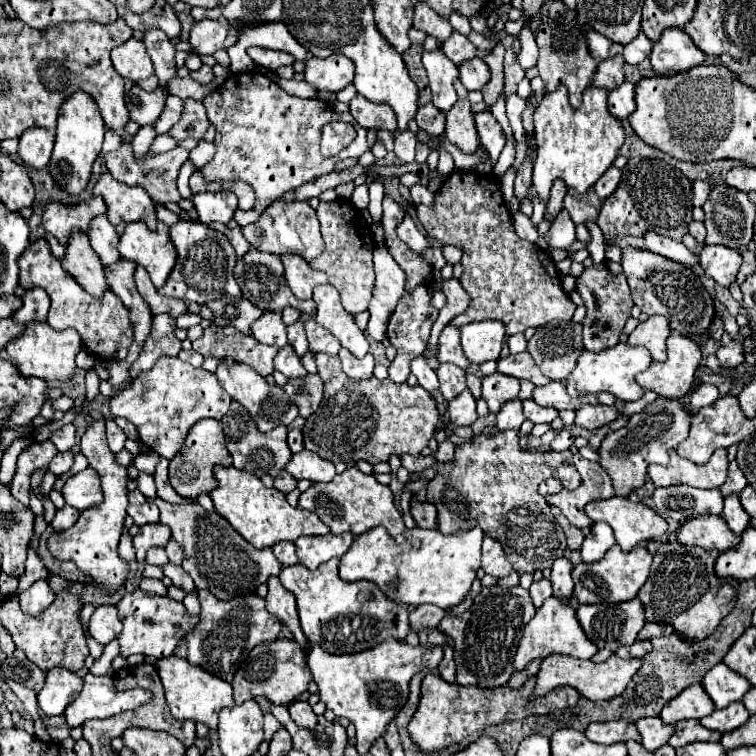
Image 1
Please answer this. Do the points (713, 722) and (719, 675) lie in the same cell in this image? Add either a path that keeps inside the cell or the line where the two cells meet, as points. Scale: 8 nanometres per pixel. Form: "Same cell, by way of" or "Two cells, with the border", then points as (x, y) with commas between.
Two cells, with the border (715, 709), (726, 708), (726, 706), (728, 706), (728, 704), (731, 704), (732, 702), (742, 701)

